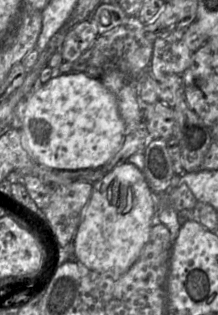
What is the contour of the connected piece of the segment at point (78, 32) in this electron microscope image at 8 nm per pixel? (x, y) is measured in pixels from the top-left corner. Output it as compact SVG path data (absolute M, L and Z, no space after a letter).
M83 20L68 30L62 44L63 61L74 63L88 50L99 36L96 25L90 20Z

